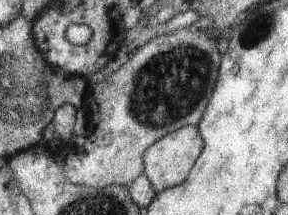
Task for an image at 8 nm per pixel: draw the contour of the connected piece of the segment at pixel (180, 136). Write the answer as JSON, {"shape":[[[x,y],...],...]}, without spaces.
{"shape":[[[190,125],[171,132],[159,142],[147,148],[147,173],[154,192],[182,184],[189,175],[193,163],[205,147],[198,126]]]}

